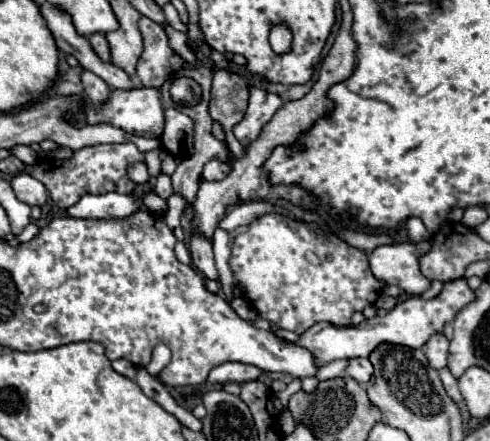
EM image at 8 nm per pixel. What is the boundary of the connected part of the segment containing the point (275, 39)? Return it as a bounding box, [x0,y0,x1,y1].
[269,23,293,55]

